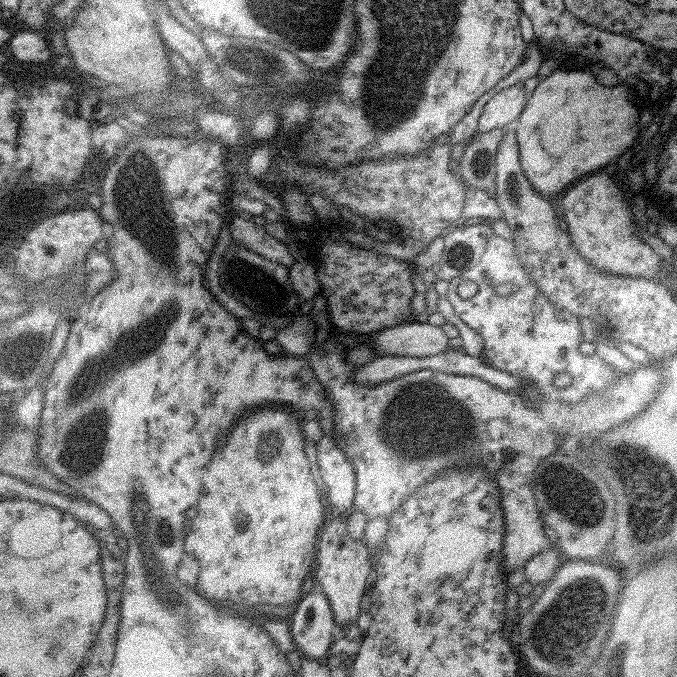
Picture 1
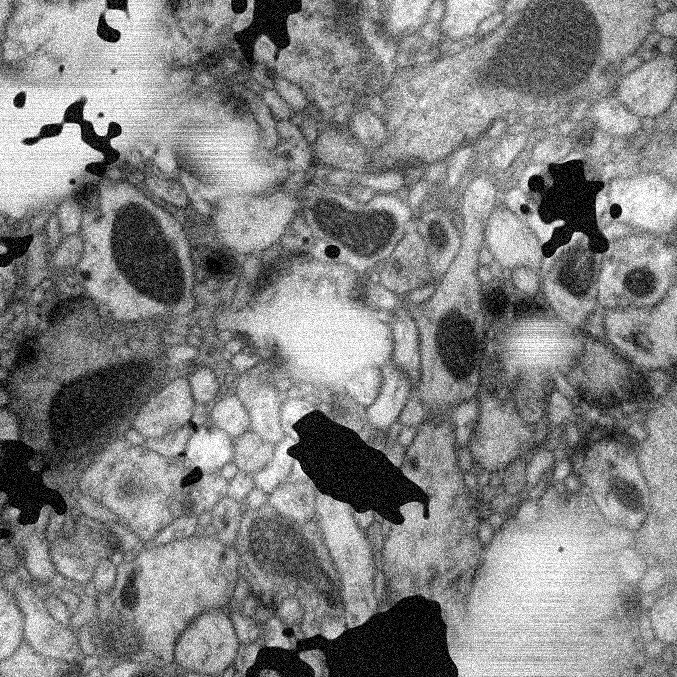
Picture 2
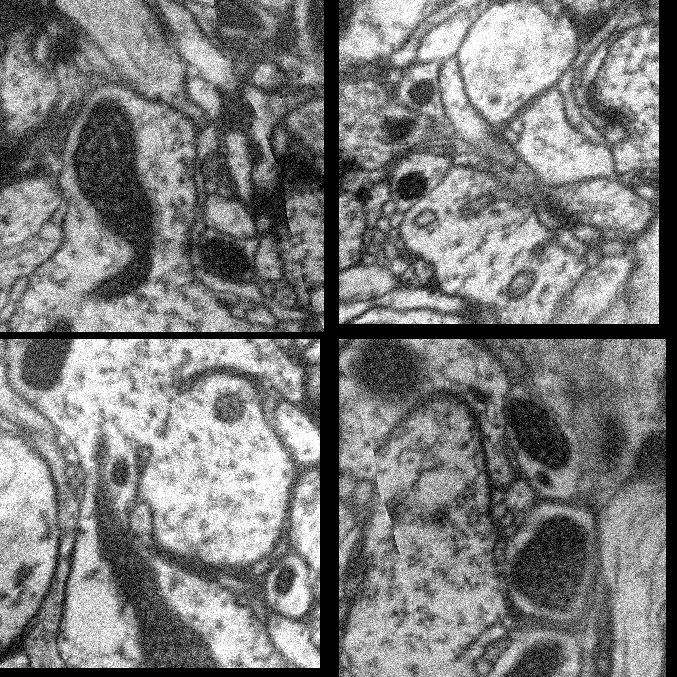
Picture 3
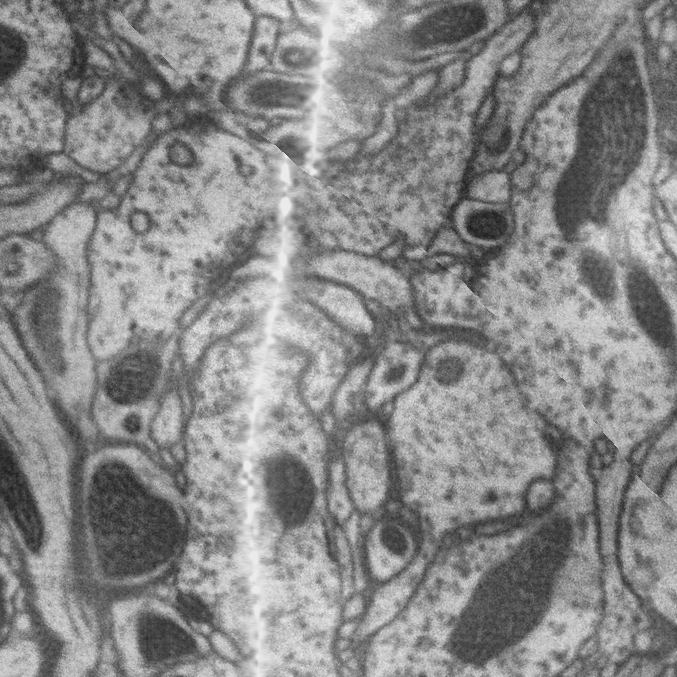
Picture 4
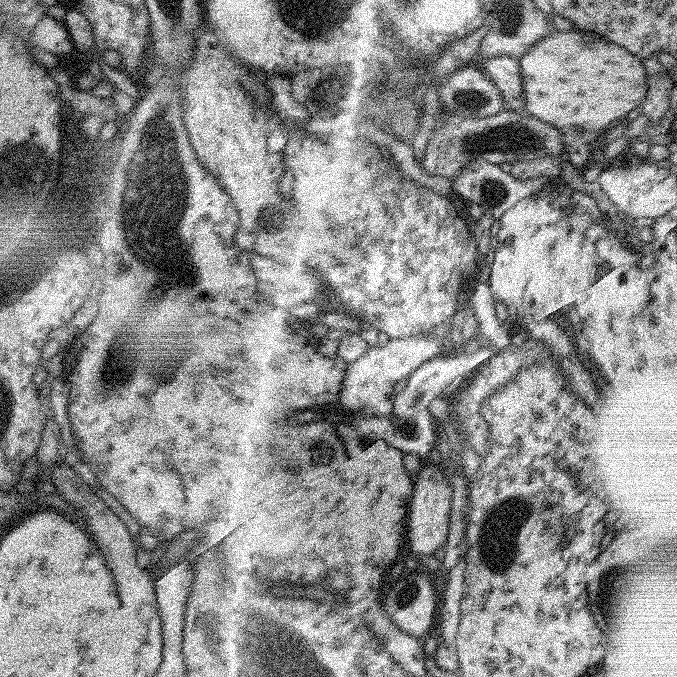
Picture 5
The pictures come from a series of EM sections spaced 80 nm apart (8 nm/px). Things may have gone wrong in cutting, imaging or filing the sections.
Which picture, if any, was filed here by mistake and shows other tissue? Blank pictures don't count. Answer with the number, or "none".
2

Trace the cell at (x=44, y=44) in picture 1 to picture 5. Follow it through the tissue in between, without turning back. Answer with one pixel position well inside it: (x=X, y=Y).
(x=50, y=34)

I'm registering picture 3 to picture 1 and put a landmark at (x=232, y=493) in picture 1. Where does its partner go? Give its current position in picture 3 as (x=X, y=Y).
(x=190, y=437)

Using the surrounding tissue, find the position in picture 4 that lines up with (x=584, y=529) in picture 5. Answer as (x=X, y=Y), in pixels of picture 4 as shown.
(x=201, y=461)

